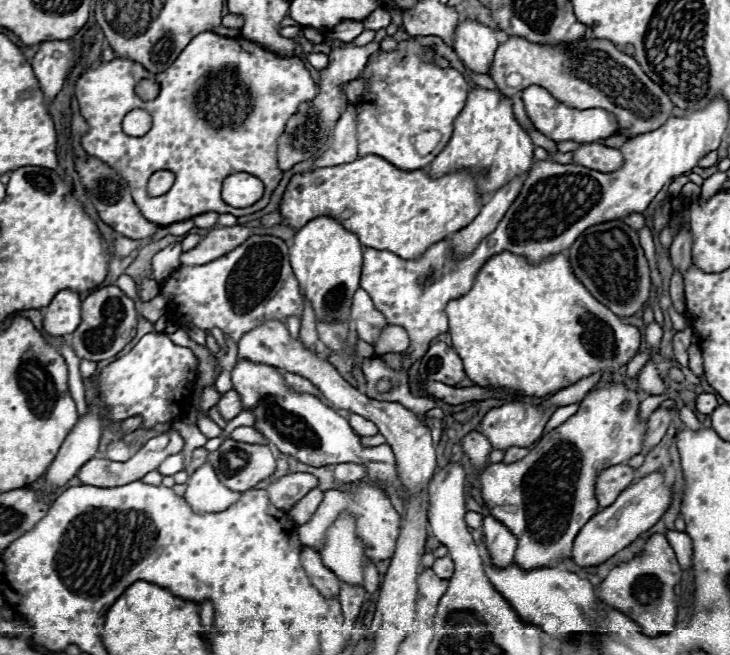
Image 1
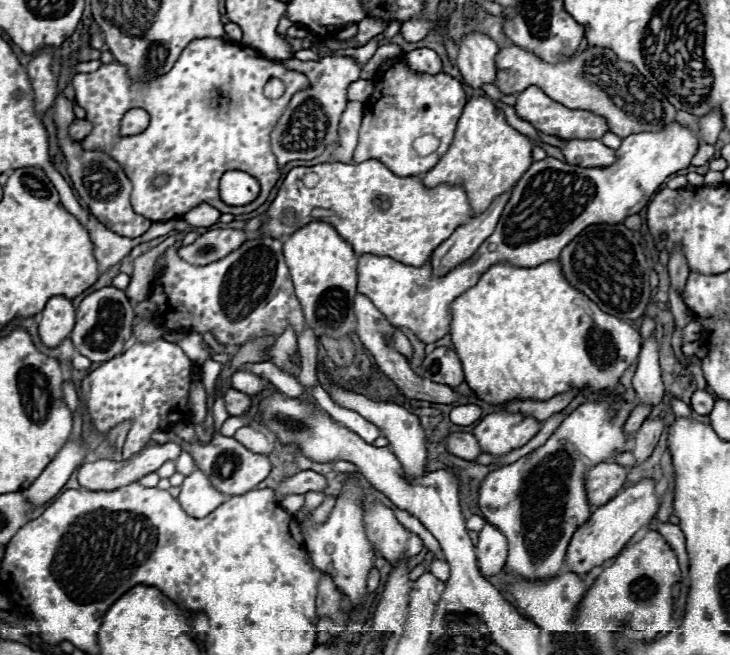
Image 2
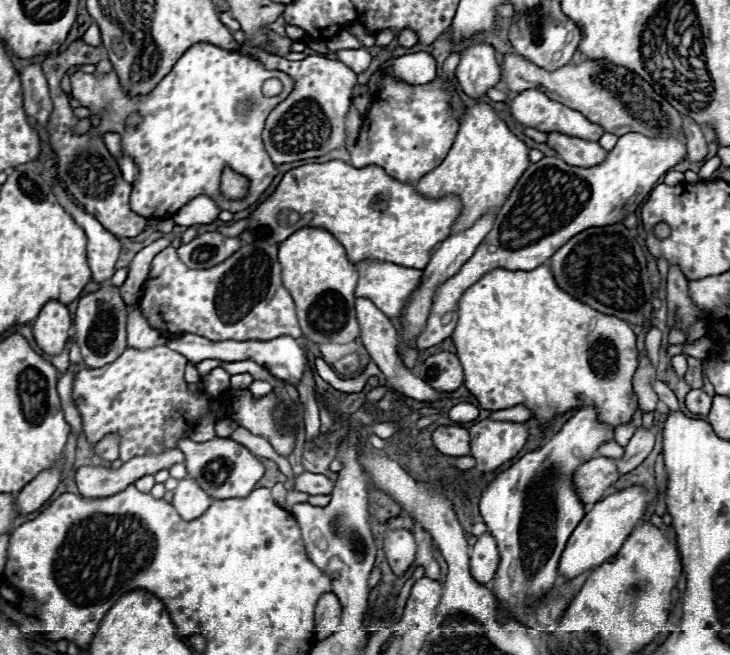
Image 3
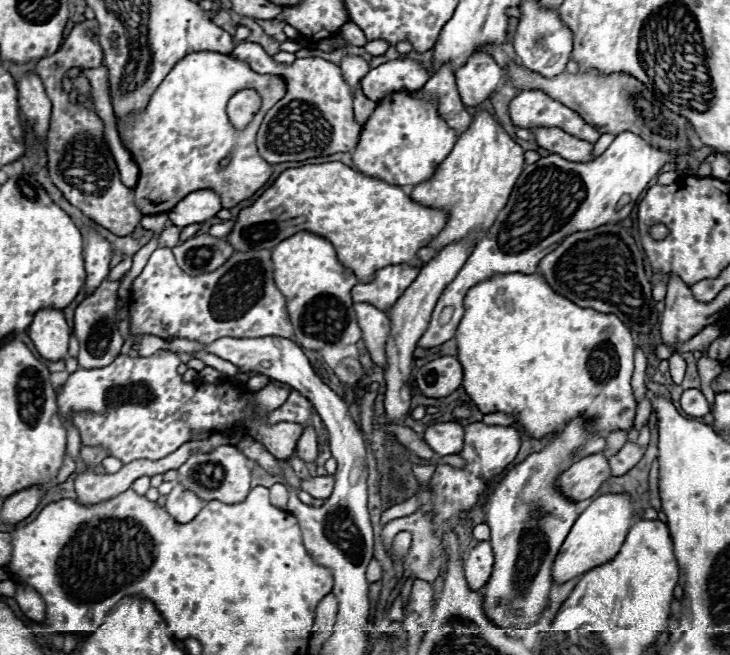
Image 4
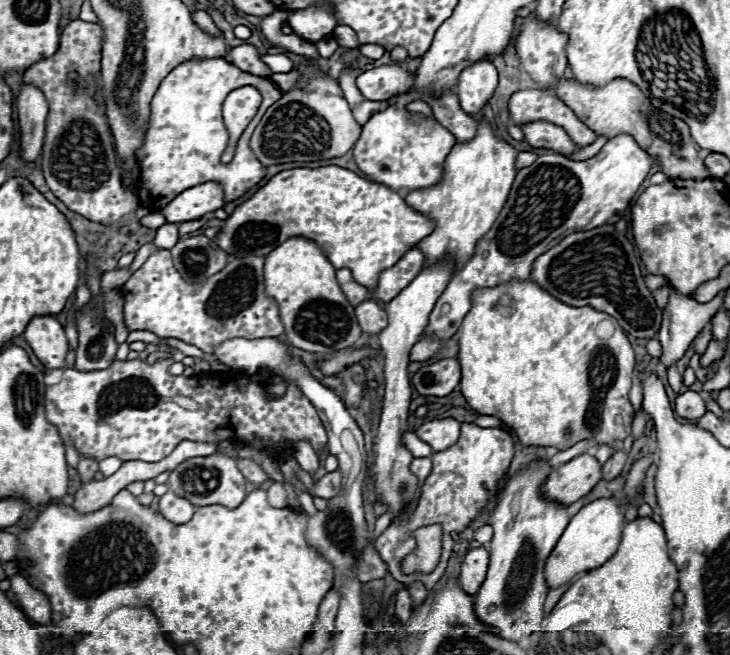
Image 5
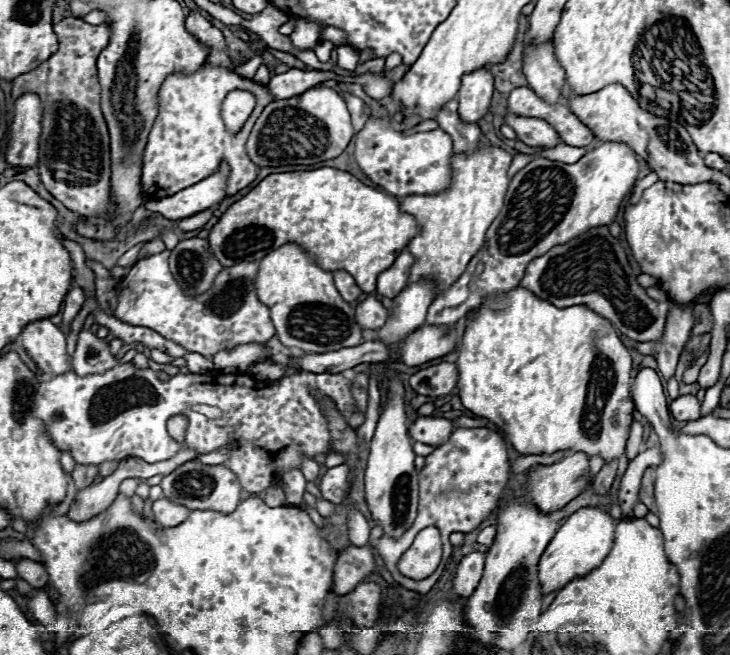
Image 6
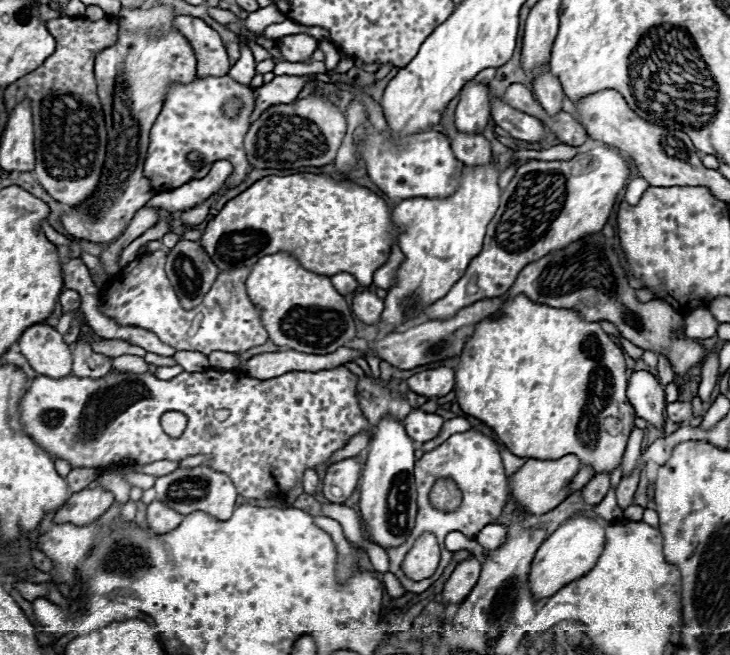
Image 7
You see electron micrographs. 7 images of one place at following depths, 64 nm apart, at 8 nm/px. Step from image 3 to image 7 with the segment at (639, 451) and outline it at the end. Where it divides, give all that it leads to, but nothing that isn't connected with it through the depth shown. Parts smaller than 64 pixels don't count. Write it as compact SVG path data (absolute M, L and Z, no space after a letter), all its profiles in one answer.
M598 474L594 476L584 488L582 488L582 500L584 504L590 504L590 506L596 506L602 502L602 498L606 496L608 492L608 486L610 486L610 476L608 474Z

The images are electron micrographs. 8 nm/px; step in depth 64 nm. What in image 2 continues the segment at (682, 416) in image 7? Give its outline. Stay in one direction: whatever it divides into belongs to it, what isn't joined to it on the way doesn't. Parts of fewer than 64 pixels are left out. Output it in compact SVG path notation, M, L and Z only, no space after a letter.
M696 390L692 396L690 396L690 408L696 412L696 414L702 414L702 416L708 416L712 406L714 406L714 396L706 390Z

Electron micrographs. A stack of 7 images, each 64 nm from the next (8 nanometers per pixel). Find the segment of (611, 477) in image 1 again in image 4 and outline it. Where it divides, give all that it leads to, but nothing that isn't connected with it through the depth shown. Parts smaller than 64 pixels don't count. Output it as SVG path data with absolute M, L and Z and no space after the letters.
M590 454L576 460L568 470L564 470L554 486L568 500L586 500L596 494L596 490L610 478L608 460L602 454Z

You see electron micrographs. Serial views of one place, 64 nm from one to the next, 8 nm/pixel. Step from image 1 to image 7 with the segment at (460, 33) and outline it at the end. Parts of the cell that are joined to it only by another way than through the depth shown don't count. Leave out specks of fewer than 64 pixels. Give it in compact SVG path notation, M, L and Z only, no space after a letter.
M468 82L460 92L460 102L454 110L454 126L462 134L482 134L490 120L488 84Z

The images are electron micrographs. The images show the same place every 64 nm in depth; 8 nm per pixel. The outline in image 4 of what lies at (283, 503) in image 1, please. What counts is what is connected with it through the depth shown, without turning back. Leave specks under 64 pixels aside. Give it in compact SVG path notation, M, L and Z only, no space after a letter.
M318 476L302 480L302 490L306 490L314 498L328 498L334 488L334 476Z

